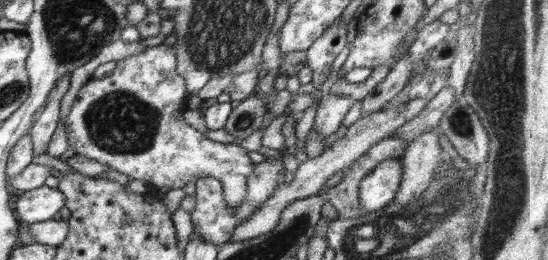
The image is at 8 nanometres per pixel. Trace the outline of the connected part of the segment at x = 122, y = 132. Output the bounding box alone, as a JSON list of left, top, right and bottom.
[62,43,256,207]

